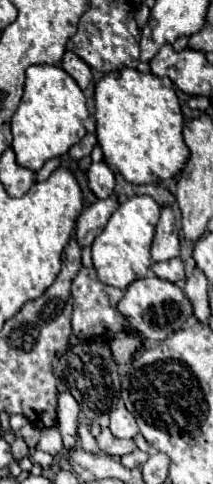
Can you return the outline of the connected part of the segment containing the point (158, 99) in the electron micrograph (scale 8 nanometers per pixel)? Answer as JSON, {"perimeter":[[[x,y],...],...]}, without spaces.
{"perimeter":[[[122,69],[104,75],[96,83],[96,135],[104,161],[122,173],[134,185],[160,183],[186,167],[190,151],[186,149],[182,129],[184,117],[168,77],[154,77],[136,69]]]}

